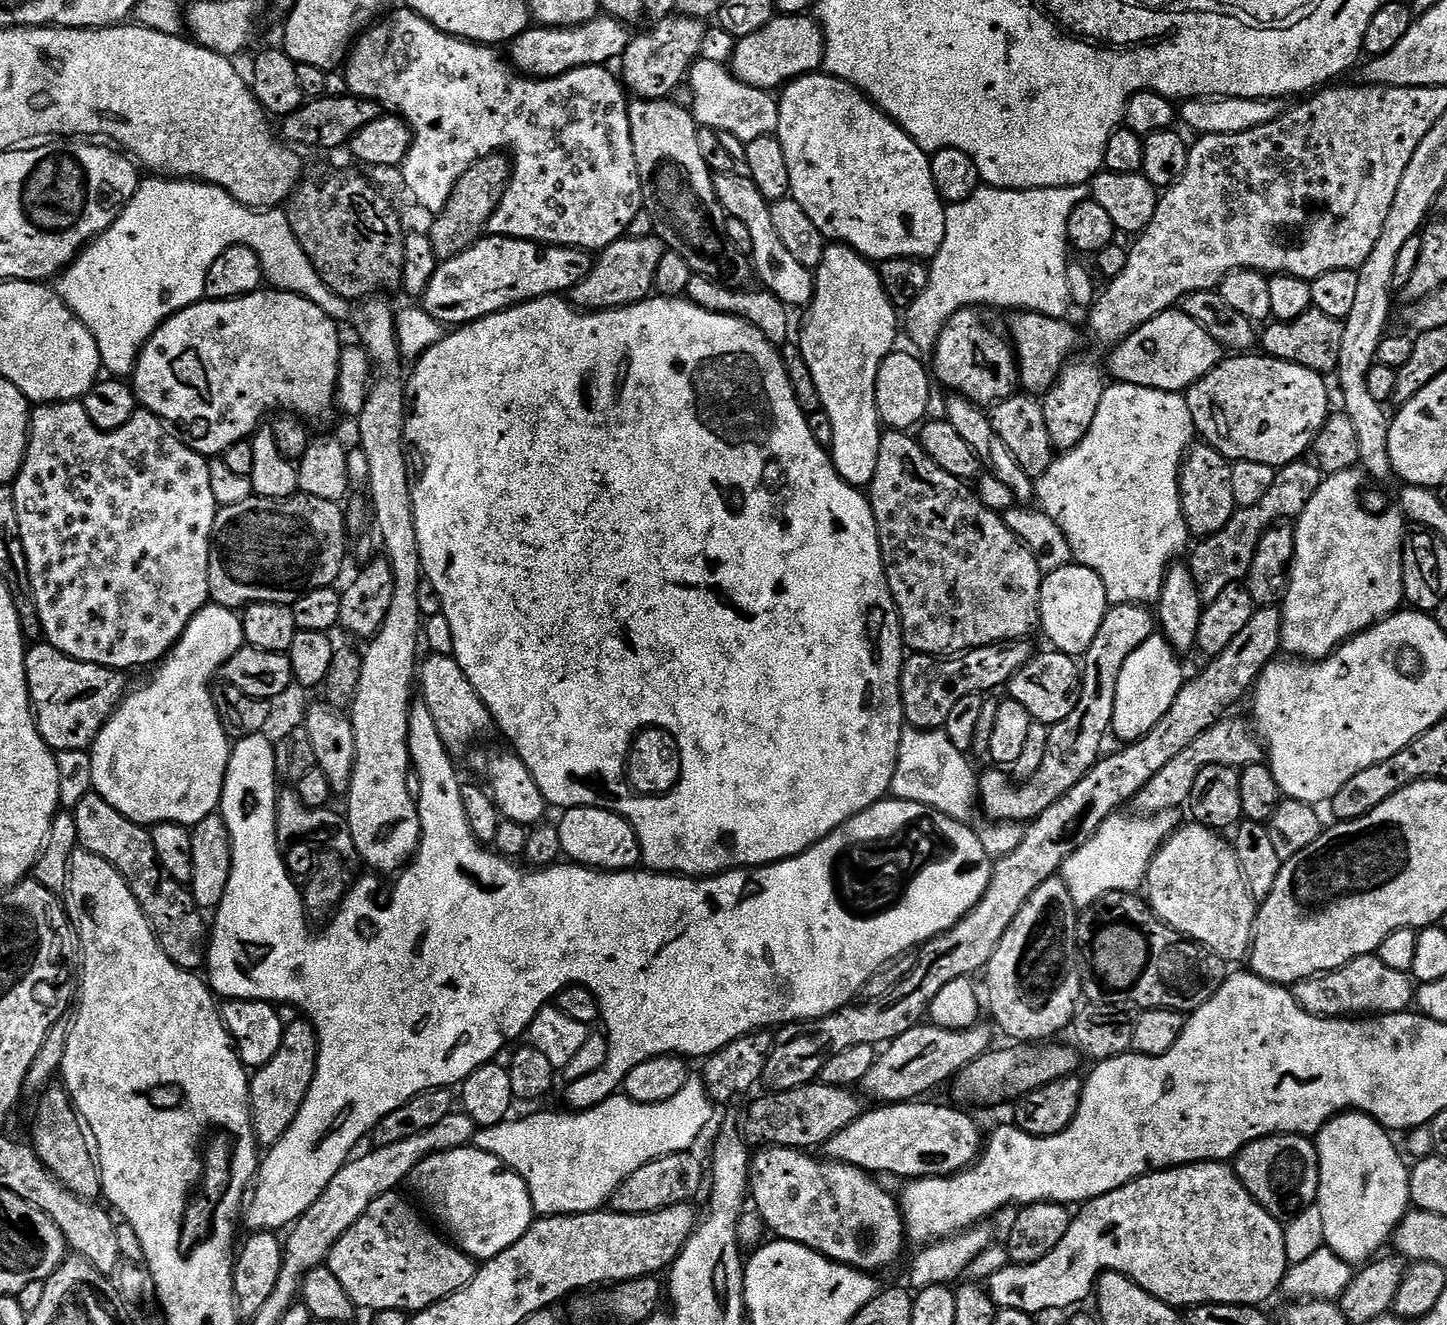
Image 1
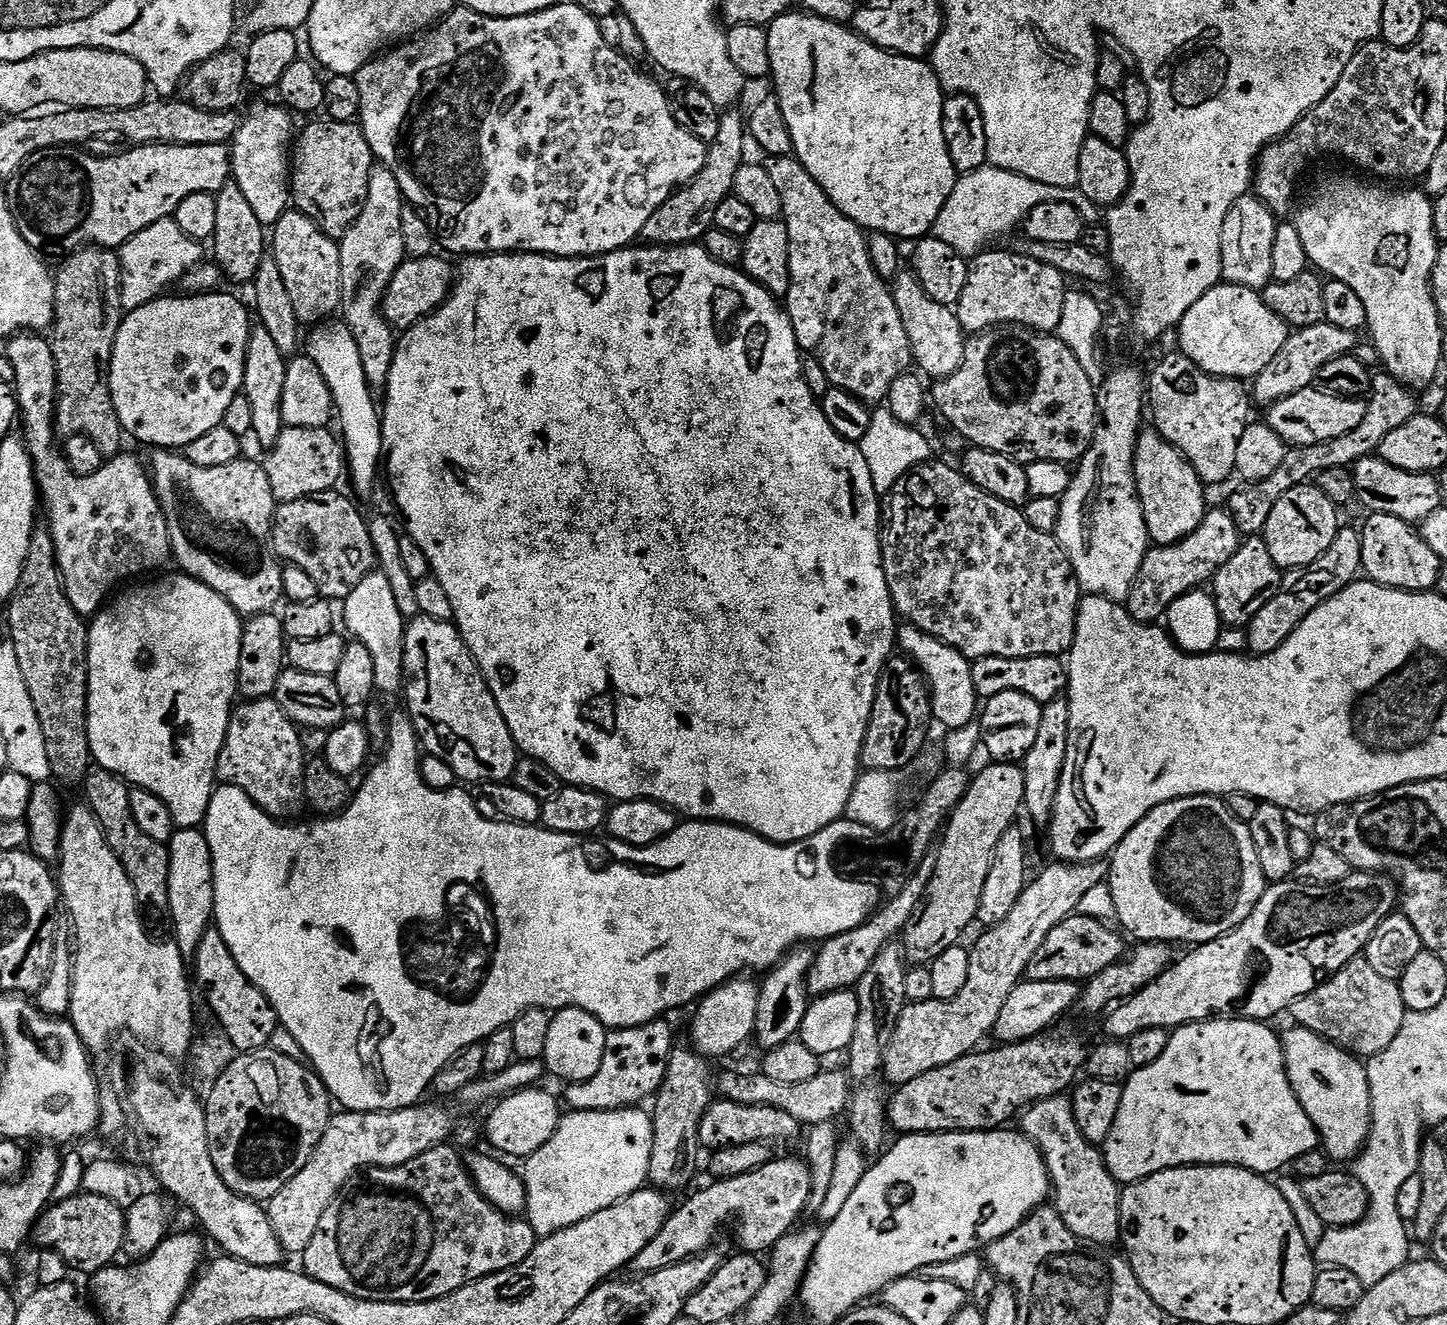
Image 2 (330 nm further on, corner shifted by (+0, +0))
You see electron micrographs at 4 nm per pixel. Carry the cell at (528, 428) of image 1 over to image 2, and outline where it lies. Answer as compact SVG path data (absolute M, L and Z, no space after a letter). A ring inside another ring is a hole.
M694 243L694 244L678 244L678 245L676 245L676 247L674 247L674 248L661 248L661 247L659 247L659 246L639 246L639 247L640 247L640 248L636 248L636 247L637 247L637 246L629 246L629 247L627 247L627 248L620 248L620 249L619 249L619 250L617 250L617 251L616 251L616 252L605 252L605 253L604 253L604 255L602 255L602 256L581 256L581 257L579 257L579 258L561 258L561 257L559 257L559 256L537 256L537 255L536 255L536 253L534 253L534 252L498 252L498 253L495 253L495 254L493 254L493 255L491 255L491 256L469 256L469 257L467 257L467 259L465 259L465 260L464 260L464 261L463 261L463 263L461 263L461 264L464 264L464 263L465 263L465 264L464 264L464 265L462 265L462 266L461 266L461 268L458 268L458 275L457 275L457 276L456 276L456 277L455 277L455 280L454 280L454 283L453 283L453 285L452 285L452 290L451 290L451 292L449 292L449 293L448 293L448 298L447 298L447 300L445 300L445 301L444 301L444 303L443 303L443 304L441 304L441 305L440 305L440 307L439 307L439 308L437 308L437 309L436 309L436 311L434 311L434 312L432 312L432 313L430 313L430 314L429 314L429 315L428 315L428 316L426 316L426 317L424 317L424 319L423 319L423 320L419 320L419 321L418 321L418 322L417 322L417 324L415 324L415 326L414 326L414 327L413 327L413 328L410 328L410 329L407 329L407 331L405 331L405 332L404 332L404 333L403 333L403 335L401 335L401 336L400 336L400 337L399 337L399 340L398 340L398 343L397 343L397 345L396 345L396 353L395 353L395 354L394 354L394 358L393 358L393 359L392 359L392 365L391 365L391 366L390 366L390 378L389 378L389 379L388 379L388 386L387 386L387 389L386 389L386 391L385 391L385 392L384 392L384 393L383 393L383 396L384 396L384 395L385 395L385 396L384 396L384 404L383 404L383 400L382 400L382 427L383 427L383 429L384 429L384 447L385 447L385 449L386 449L386 472L387 472L387 468L388 468L388 480L389 480L389 482L390 482L390 483L392 483L392 496L393 496L393 498L394 498L394 499L396 499L396 504L397 504L397 506L398 506L398 507L400 507L400 512L401 512L401 514L402 514L402 515L404 515L404 524L405 524L405 526L406 526L406 527L408 527L408 528L405 528L405 529L406 529L406 532L407 532L407 535L409 535L409 536L411 536L411 537L412 537L412 540L413 540L413 541L414 541L414 542L418 542L418 546L419 546L419 547L420 547L420 549L421 549L421 550L422 550L422 554L426 554L426 558L427 558L427 559L428 559L428 567L429 567L429 569L430 569L430 572L431 572L431 575L432 575L432 576L433 576L433 577L434 577L434 578L435 578L435 580L437 580L437 581L438 581L438 583L440 583L440 585L441 585L441 586L442 586L442 590L446 590L446 598L448 598L448 599L449 599L449 600L450 600L450 606L451 606L451 607L452 607L452 620L453 620L453 621L454 621L454 623L455 623L455 626L456 626L456 629L457 629L457 630L459 630L459 632L460 632L460 637L462 637L462 639L463 639L463 640L464 640L464 645L466 645L466 646L467 646L467 648L469 648L469 650L471 650L471 652L472 652L472 657L474 657L474 659L475 659L475 660L476 660L476 667L477 667L477 668L479 668L479 669L480 669L480 672L481 672L481 673L482 673L482 674L483 674L483 676L484 676L484 680L485 680L485 681L486 681L486 682L487 682L487 684L488 684L488 689L489 689L489 690L490 690L490 694L491 694L491 695L492 695L492 697L494 697L494 698L495 698L495 699L496 699L496 705L497 705L497 706L498 706L498 710L499 710L499 711L500 711L500 713L501 713L501 714L502 714L502 718L503 718L503 719L504 719L504 721L505 721L505 722L506 722L506 726L507 726L507 727L508 727L508 729L509 729L509 730L510 730L510 734L511 734L511 735L512 735L512 737L513 737L513 738L514 738L514 742L515 742L515 743L516 743L516 746L517 746L517 749L519 749L519 751L520 751L520 752L521 752L521 753L523 753L523 755L524 755L524 756L525 756L525 757L528 757L528 758L531 758L531 759L534 759L534 760L536 760L536 761L537 761L537 762L538 762L538 763L540 763L540 764L544 764L544 765L546 765L546 766L547 766L547 768L549 768L549 770L550 770L550 771L552 771L552 773L553 773L553 774L555 774L555 775L556 775L556 777L558 777L558 779L559 779L559 780L561 780L561 782L563 782L563 783L564 783L564 784L565 784L565 785L568 785L568 786L571 786L571 787L573 787L573 788L586 788L586 789L588 789L588 791L590 791L590 792L599 792L599 793L600 793L600 795L601 795L601 796L603 796L603 797L605 797L605 798L607 798L607 799L608 799L608 800L609 800L609 801L612 801L612 802L619 802L619 801L622 801L622 800L652 800L652 801L654 801L654 803L655 803L655 804L665 804L665 805L666 805L666 807L667 807L667 808L671 808L671 809L672 809L672 811L673 811L673 812L675 812L675 813L677 813L677 814L679 814L679 815L680 815L680 816L681 816L681 817L684 817L684 818L687 818L687 819L688 819L688 820L703 820L703 821L705 821L705 822L719 822L719 823L722 823L722 824L734 824L734 825L736 825L736 827L738 827L738 828L746 828L746 829L748 829L748 831L750 831L750 832L755 832L755 833L756 833L756 835L757 835L757 836L761 836L761 837L762 837L762 839L764 839L764 840L770 840L770 841L772 841L772 843L773 843L773 844L782 844L782 845L785 845L785 844L796 844L796 843L798 843L798 842L799 842L799 841L800 841L800 840L805 840L805 839L806 839L806 838L810 838L810 837L811 837L811 836L813 836L813 835L814 835L814 834L818 834L818 830L822 830L822 829L823 829L823 828L829 828L829 827L830 827L830 826L831 826L831 824L834 824L834 823L836 823L836 821L837 821L837 820L839 820L839 819L841 819L841 817L843 817L843 816L844 816L844 815L845 815L845 812L846 812L846 810L847 810L847 802L848 802L848 799L849 799L849 798L850 798L850 797L851 797L851 796L852 796L852 795L853 795L853 794L854 794L854 793L855 793L855 792L856 792L856 791L857 791L857 789L856 789L856 779L858 779L858 778L859 778L859 776L860 776L860 774L862 774L862 767L861 767L861 760L860 760L860 755L861 755L861 754L862 754L862 750L863 750L863 742L864 742L864 739L865 739L865 738L866 738L866 730L867 730L867 729L868 729L868 723L869 723L869 722L870 722L870 714L871 714L871 713L872 713L872 707L873 707L873 706L874 706L874 698L875 698L875 697L876 697L876 687L877 687L877 686L878 686L878 682L879 682L879 681L880 681L880 671L881 671L881 670L883 670L883 668L884 668L884 663L885 663L885 662L887 662L887 661L888 661L888 660L889 660L889 659L890 659L890 657L891 657L891 656L892 656L892 655L893 655L893 652L894 652L894 649L895 649L895 648L896 648L896 647L897 647L897 644L898 644L898 623L897 623L897 624L896 624L896 620L897 620L897 621L898 621L898 613L897 613L897 611L896 611L896 609L895 609L895 608L893 608L893 607L892 607L892 599L891 599L891 598L890 598L890 590L889 590L889 589L888 589L888 587L887 587L887 586L886 586L886 574L885 574L885 573L884 573L884 559L883 559L883 558L882 558L882 554L881 554L881 553L880 553L880 542L881 542L881 539L882 539L882 500L881 500L881 497L880 497L880 496L879 496L879 495L878 495L878 493L877 493L877 492L876 492L876 490L875 490L875 486L874 486L874 484L873 484L873 482L872 482L872 480L871 480L871 474L870 474L870 468L868 468L868 466L867 466L867 462L866 462L866 460L865 460L865 458L864 458L864 457L863 457L863 454L862 454L862 452L861 452L861 449L860 449L860 448L859 448L859 447L857 447L857 445L856 445L856 444L855 444L855 443L848 443L848 441L847 441L847 440L843 440L843 438L841 438L841 437L840 437L840 436L838 436L838 435L836 435L836 434L835 434L835 432L834 432L834 431L833 431L833 429L832 429L832 428L831 428L831 426L830 426L830 424L829 424L829 422L828 422L828 421L827 421L827 418L826 418L826 416L825 416L825 415L824 415L824 414L823 414L823 410L822 410L822 408L821 408L821 405L820 405L820 404L819 404L819 403L818 403L818 400L817 400L817 397L816 397L816 398L814 398L814 397L812 397L812 392L811 392L811 390L810 390L810 389L808 389L808 384L807 384L807 382L806 382L806 381L804 381L804 368L803 368L803 366L802 366L802 365L800 365L800 359L802 359L802 353L801 353L801 351L800 351L800 348L799 348L799 346L797 346L797 345L796 345L796 335L795 335L795 334L794 334L794 330L793 330L793 329L792 329L792 323L791 323L791 322L790 322L790 318L789 318L789 317L788 317L788 313L787 313L787 311L785 311L785 309L784 309L784 308L783 308L783 307L781 307L781 305L780 305L780 308L779 308L779 306L778 306L778 305L776 305L776 304L779 304L779 303L778 303L778 300L777 300L777 297L775 297L775 296L772 296L772 295L771 295L771 294L769 294L769 293L768 293L768 291L767 291L767 290L765 290L765 289L764 289L764 288L763 288L763 287L761 287L761 285L760 285L760 284L758 284L758 283L756 283L756 281L754 281L754 280L752 280L752 279L751 279L751 278L750 278L750 277L748 277L748 276L745 276L745 275L744 275L744 273L743 273L743 271L740 271L740 270L737 270L737 269L736 269L736 268L727 268L727 267L726 267L726 266L722 266L722 265L721 265L721 264L719 264L719 263L718 263L718 262L714 262L714 260L713 260L713 259L712 259L712 258L710 258L710 254L706 254L706 252L705 252L705 250L704 250L704 248L703 248L703 247L702 247L702 246L701 246L701 245L700 245L700 244L699 244L699 243Z

